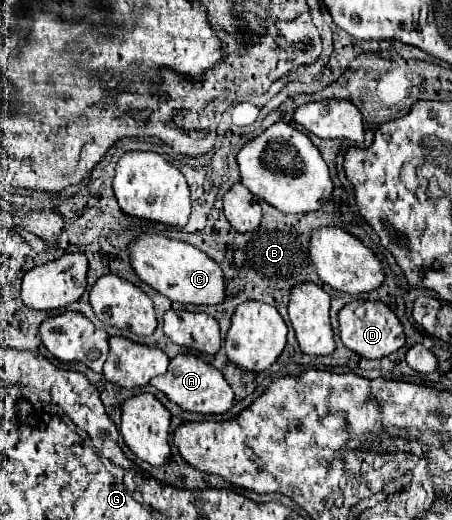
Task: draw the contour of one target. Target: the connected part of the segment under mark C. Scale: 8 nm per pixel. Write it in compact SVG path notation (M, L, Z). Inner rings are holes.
M142 235L130 245L132 267L138 277L158 293L176 303L218 305L226 299L226 279L222 269L204 251L164 235Z

